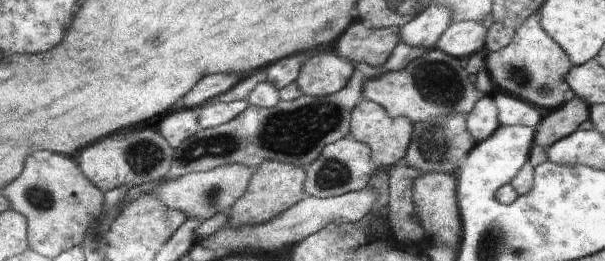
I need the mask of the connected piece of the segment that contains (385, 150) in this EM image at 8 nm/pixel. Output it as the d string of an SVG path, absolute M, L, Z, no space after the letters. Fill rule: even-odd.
M363 99L353 108L350 118L350 136L371 146L372 160L377 169L388 170L389 166L395 166L401 158L405 158L408 152L407 146L412 142L411 124L407 118L401 116L390 117L388 111L380 104Z

